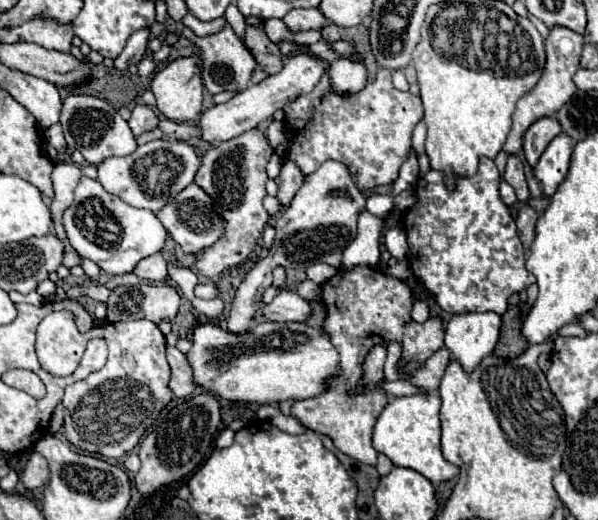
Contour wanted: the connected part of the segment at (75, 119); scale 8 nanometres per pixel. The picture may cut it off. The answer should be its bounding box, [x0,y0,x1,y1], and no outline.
[61,93,137,165]

